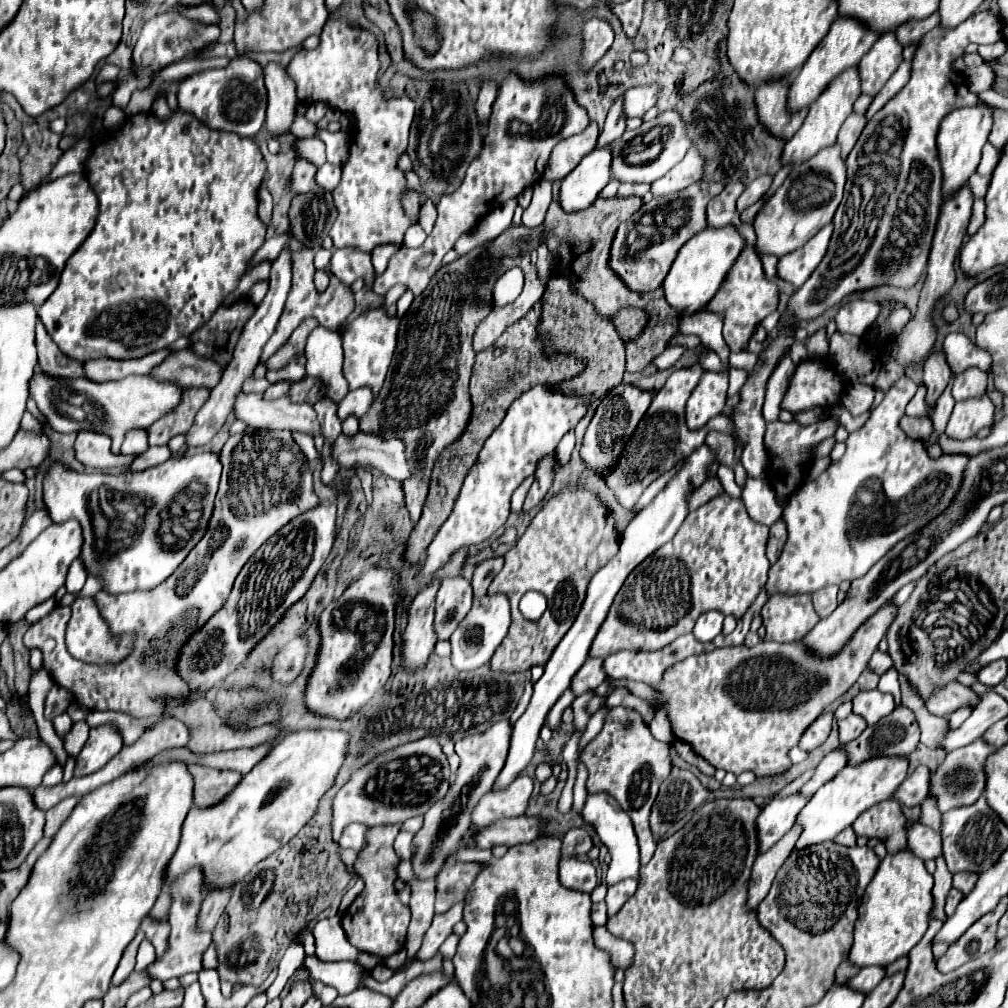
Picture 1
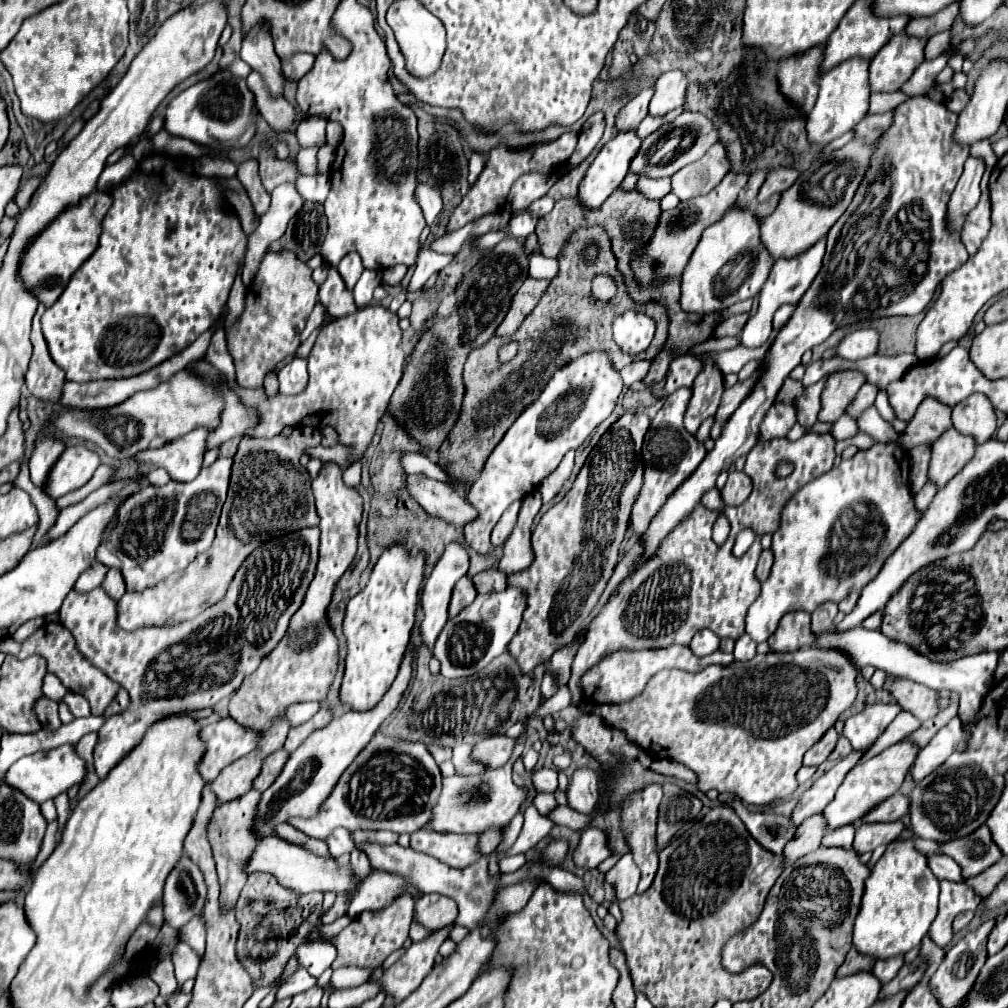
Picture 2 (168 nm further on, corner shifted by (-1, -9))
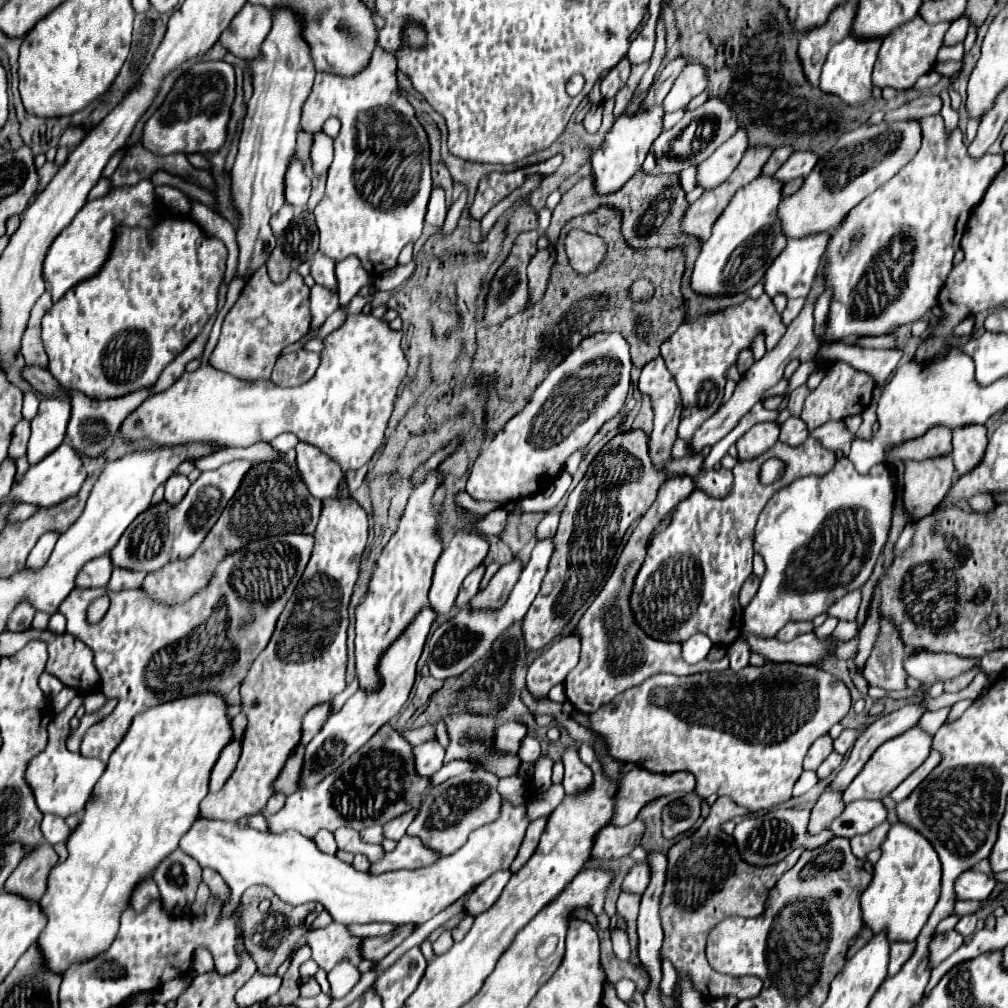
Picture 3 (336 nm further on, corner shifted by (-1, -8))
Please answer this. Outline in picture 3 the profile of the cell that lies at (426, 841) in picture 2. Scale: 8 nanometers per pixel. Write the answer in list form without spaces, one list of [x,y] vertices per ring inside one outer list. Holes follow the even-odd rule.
[[[404,836],[398,846],[390,852],[384,854],[378,862],[374,862],[368,872],[378,876],[384,872],[394,872],[394,870],[402,870],[402,868],[422,868],[428,864],[434,864],[438,858],[434,852],[428,852],[428,848],[424,848],[424,844],[420,844],[420,840],[412,840],[410,836]]]

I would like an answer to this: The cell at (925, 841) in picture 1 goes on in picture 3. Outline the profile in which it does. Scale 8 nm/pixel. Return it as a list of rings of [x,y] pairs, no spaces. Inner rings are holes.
[[[972,870],[972,872],[964,872],[964,876],[956,880],[956,894],[958,894],[958,900],[982,902],[992,894],[994,886],[996,886],[996,880],[992,876]]]

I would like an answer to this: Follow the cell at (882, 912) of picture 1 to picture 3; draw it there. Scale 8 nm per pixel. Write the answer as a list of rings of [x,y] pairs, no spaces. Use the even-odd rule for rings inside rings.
[[[896,822],[890,828],[880,850],[882,856],[874,866],[874,878],[862,894],[864,926],[874,934],[888,930],[890,942],[914,942],[940,898],[940,860],[932,844],[920,836],[920,832],[902,822]]]

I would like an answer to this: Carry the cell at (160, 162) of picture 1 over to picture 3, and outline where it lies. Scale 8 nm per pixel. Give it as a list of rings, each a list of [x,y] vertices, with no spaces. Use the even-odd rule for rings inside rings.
[[[162,214],[150,234],[138,228],[122,228],[102,272],[70,288],[42,320],[50,374],[64,388],[80,390],[96,400],[122,398],[136,390],[152,388],[162,370],[202,332],[206,320],[216,312],[226,256],[224,244],[206,238],[194,220]]]

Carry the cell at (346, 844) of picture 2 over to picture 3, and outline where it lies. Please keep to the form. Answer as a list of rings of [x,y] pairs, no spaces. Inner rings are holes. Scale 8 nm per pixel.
[[[320,830],[312,840],[316,842],[316,846],[318,846],[320,852],[324,852],[324,854],[336,854],[336,840],[334,840],[332,832]]]

